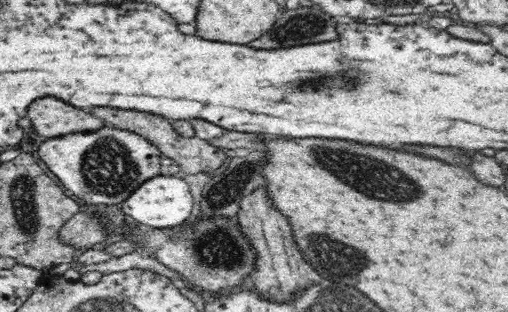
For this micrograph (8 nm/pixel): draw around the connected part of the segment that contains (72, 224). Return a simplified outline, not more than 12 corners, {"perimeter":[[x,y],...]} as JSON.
{"perimeter":[[76,213],[57,238],[84,249],[104,240],[99,219]]}

